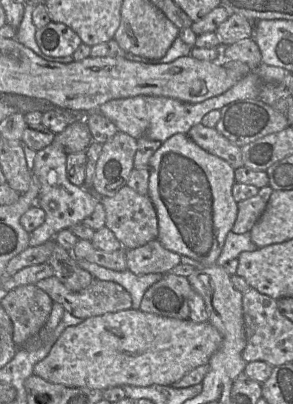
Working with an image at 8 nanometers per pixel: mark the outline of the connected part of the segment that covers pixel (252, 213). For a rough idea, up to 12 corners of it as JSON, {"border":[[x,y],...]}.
{"border":[[267,185],[237,202],[232,227],[249,232],[264,212],[273,189]]}

